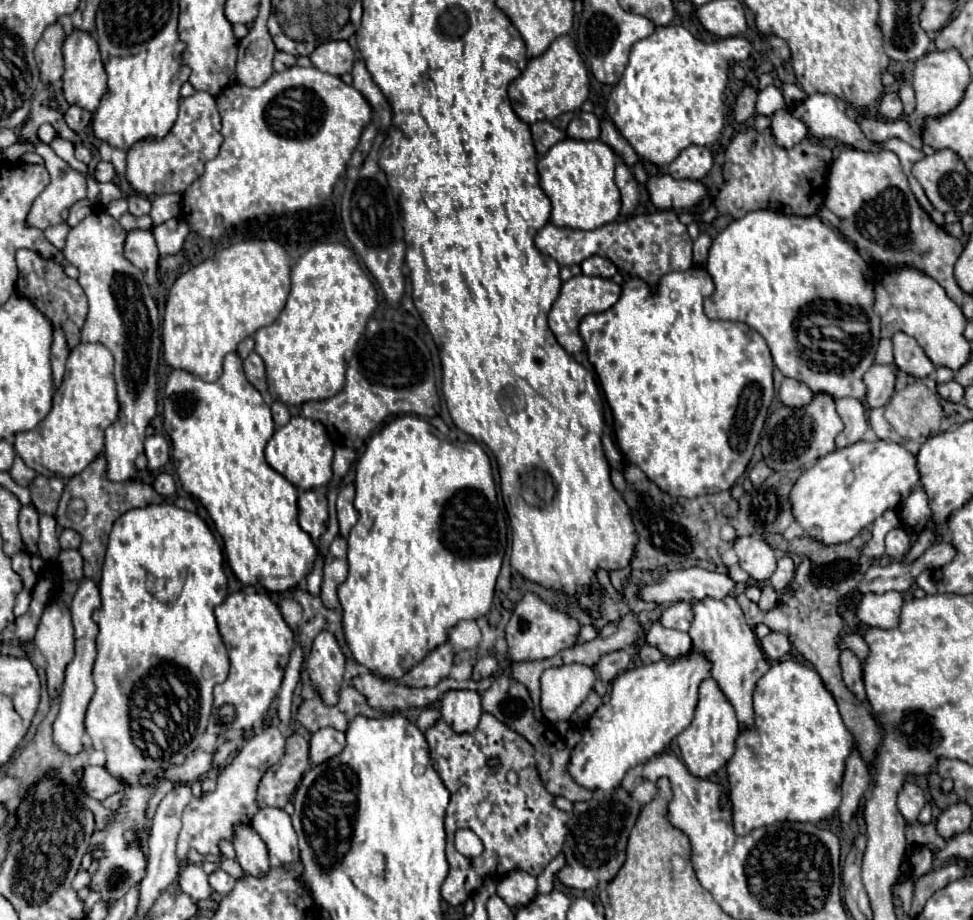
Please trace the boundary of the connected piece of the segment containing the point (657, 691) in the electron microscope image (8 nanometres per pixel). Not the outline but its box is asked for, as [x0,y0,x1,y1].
[566,652,708,792]

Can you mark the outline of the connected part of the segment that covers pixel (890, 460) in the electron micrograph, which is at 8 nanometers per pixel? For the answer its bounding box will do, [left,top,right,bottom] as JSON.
[790,440,920,546]

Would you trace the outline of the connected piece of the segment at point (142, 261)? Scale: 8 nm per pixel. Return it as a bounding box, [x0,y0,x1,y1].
[124,230,158,288]

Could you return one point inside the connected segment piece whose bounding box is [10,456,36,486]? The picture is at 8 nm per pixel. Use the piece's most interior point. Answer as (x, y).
(20, 472)

